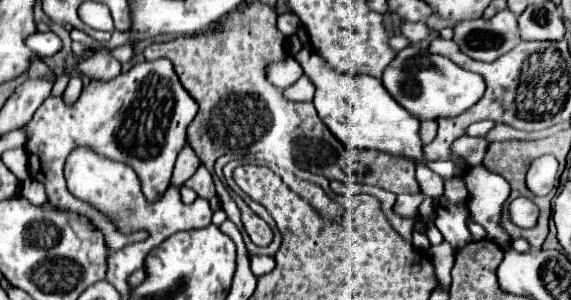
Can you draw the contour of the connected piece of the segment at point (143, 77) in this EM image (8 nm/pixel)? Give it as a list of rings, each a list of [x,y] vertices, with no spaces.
[[[169,59],[139,61],[129,71],[115,79],[91,79],[75,103],[65,103],[63,95],[49,95],[35,111],[35,117],[23,127],[27,141],[31,179],[45,185],[49,203],[57,209],[73,211],[87,217],[105,237],[110,253],[135,241],[133,235],[121,235],[113,225],[103,223],[103,217],[85,201],[73,197],[65,185],[65,163],[73,149],[89,147],[103,157],[131,165],[141,181],[147,201],[157,201],[169,187],[171,171],[179,149],[187,145],[187,127],[197,115],[197,101],[183,89]]]

